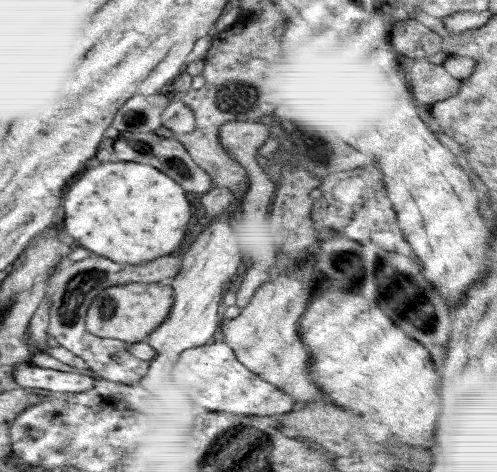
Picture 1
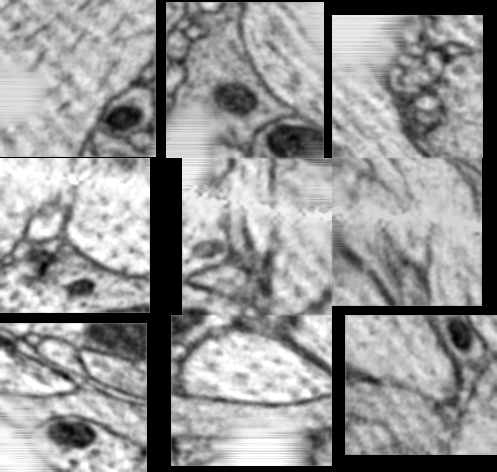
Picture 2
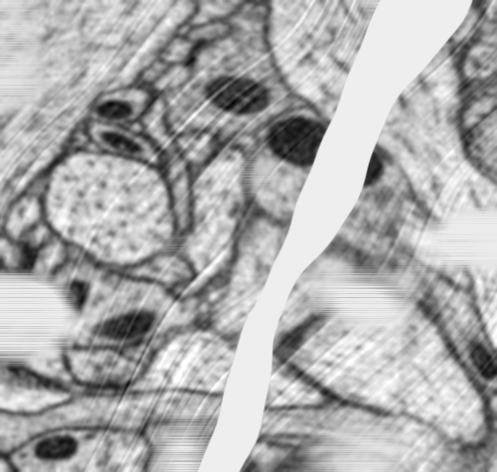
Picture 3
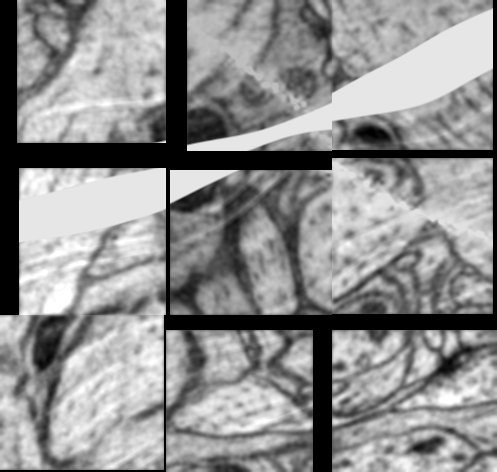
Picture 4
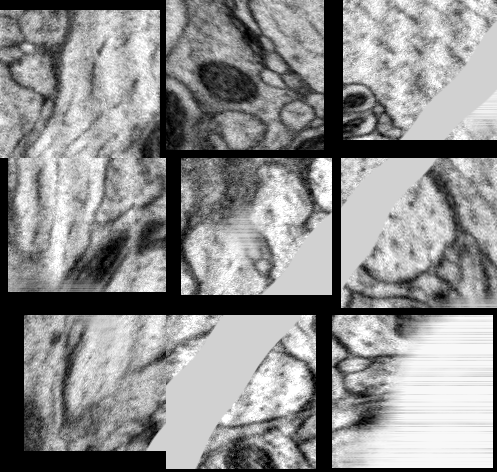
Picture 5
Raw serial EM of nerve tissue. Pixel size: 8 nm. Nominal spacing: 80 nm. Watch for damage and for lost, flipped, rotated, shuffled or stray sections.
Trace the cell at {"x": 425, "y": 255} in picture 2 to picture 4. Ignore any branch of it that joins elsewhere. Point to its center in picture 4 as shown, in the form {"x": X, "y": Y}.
{"x": 145, "y": 237}

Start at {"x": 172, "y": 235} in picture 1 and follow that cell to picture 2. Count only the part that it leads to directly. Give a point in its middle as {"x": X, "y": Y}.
{"x": 135, "y": 224}

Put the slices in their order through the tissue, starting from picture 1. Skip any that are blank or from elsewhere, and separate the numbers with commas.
1, 5, 4, 3, 2

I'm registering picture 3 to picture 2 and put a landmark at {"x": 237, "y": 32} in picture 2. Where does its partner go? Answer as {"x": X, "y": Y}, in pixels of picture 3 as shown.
{"x": 259, "y": 35}

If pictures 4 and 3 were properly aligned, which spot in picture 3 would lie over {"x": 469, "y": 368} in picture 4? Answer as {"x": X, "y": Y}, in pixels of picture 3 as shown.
{"x": 0, "y": 375}

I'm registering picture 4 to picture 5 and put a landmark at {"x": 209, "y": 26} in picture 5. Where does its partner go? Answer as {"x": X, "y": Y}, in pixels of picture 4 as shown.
{"x": 287, "y": 37}

